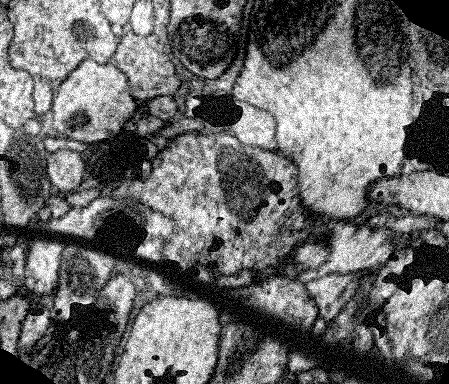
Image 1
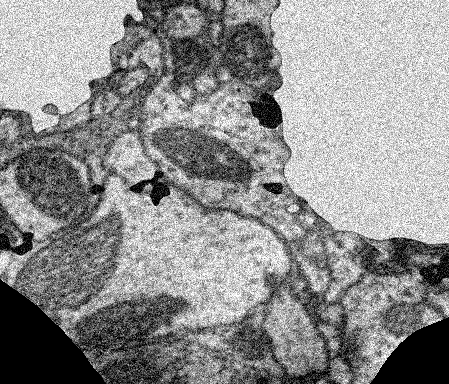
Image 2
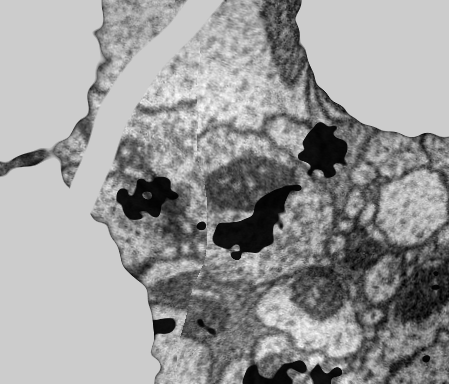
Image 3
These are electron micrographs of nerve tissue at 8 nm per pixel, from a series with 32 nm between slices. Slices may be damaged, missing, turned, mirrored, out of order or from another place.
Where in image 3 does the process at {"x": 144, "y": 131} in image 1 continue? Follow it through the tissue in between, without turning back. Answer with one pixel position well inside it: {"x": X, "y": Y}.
{"x": 356, "y": 203}

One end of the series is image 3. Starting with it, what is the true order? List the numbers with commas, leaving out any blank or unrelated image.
3, 2, 1

